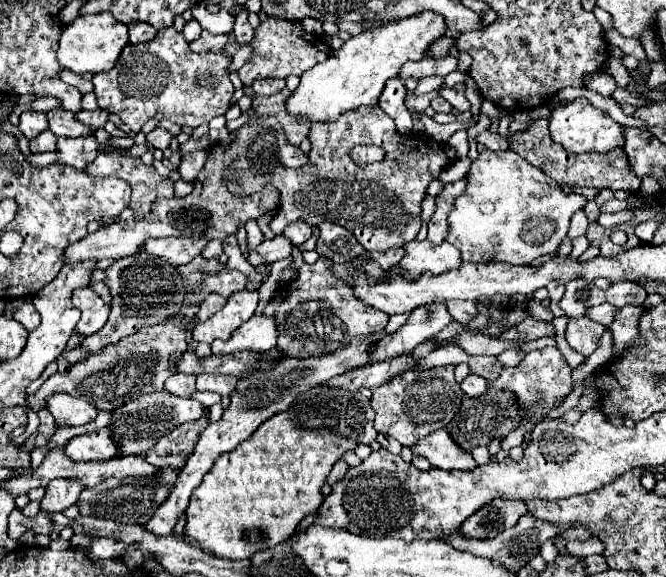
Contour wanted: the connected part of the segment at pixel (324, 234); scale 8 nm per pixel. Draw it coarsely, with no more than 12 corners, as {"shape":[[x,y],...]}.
{"shape":[[333,222],[319,226],[315,250],[335,264],[355,260],[365,248]]}

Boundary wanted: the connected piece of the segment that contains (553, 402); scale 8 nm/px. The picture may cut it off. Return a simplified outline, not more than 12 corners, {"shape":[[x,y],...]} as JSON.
{"shape":[[557,348],[529,352],[489,388],[511,390],[523,424],[537,424],[571,392]]}

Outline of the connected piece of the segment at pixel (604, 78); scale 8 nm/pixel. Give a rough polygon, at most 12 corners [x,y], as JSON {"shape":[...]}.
{"shape":[[607,72],[585,76],[585,88],[611,96],[617,82]]}

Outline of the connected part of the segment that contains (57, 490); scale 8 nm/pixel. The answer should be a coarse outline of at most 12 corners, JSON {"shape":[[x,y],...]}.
{"shape":[[51,480],[41,500],[43,512],[65,512],[83,486]]}

